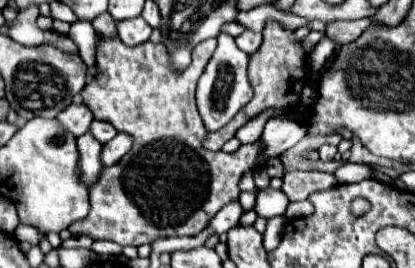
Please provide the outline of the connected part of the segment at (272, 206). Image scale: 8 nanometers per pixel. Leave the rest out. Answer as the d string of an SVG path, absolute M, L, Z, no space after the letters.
M266 188L266 190L260 190L258 192L258 198L256 198L256 214L262 216L262 218L274 218L274 216L282 216L286 212L286 206L288 206L288 198L282 194L282 190L272 190L272 188Z

